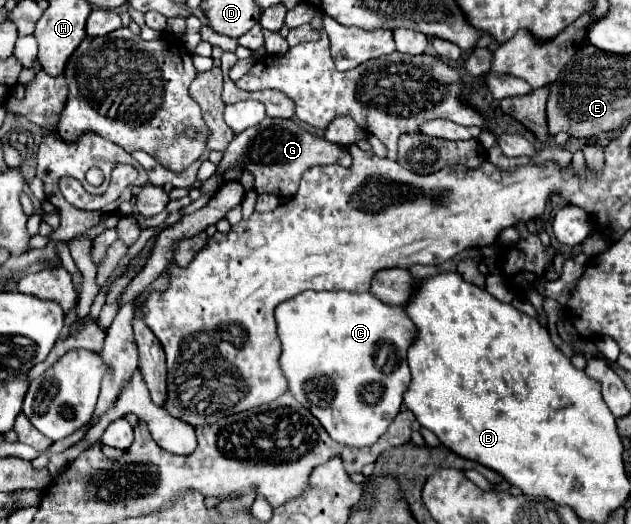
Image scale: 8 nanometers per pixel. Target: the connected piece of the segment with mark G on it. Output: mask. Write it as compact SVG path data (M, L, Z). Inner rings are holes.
M264 118L262 124L246 128L244 132L232 138L228 148L224 150L224 158L218 164L218 174L224 176L226 170L242 168L254 174L254 188L258 194L266 192L266 194L278 194L280 198L290 198L296 194L302 172L316 164L350 166L352 158L348 150L342 150L338 144L332 144L326 138L306 132L294 120Z

